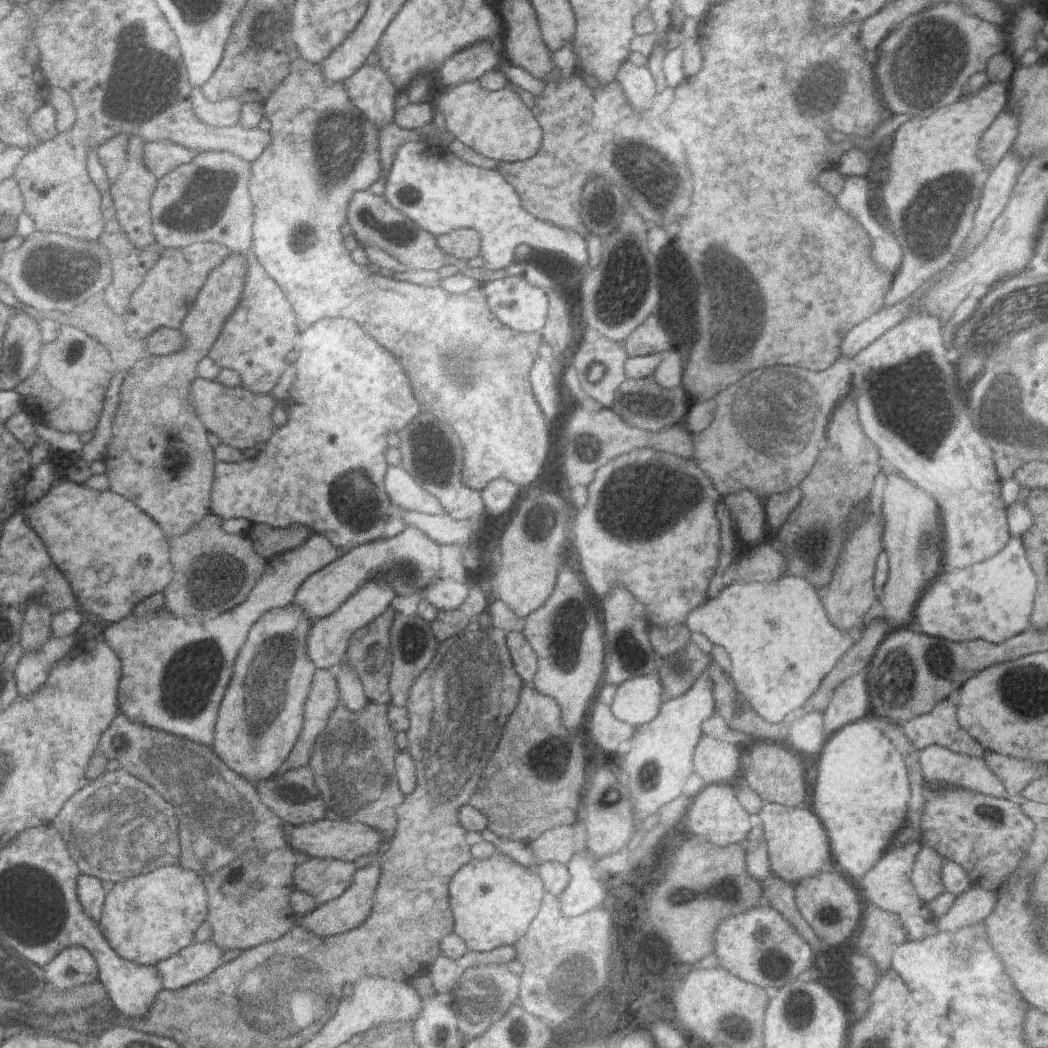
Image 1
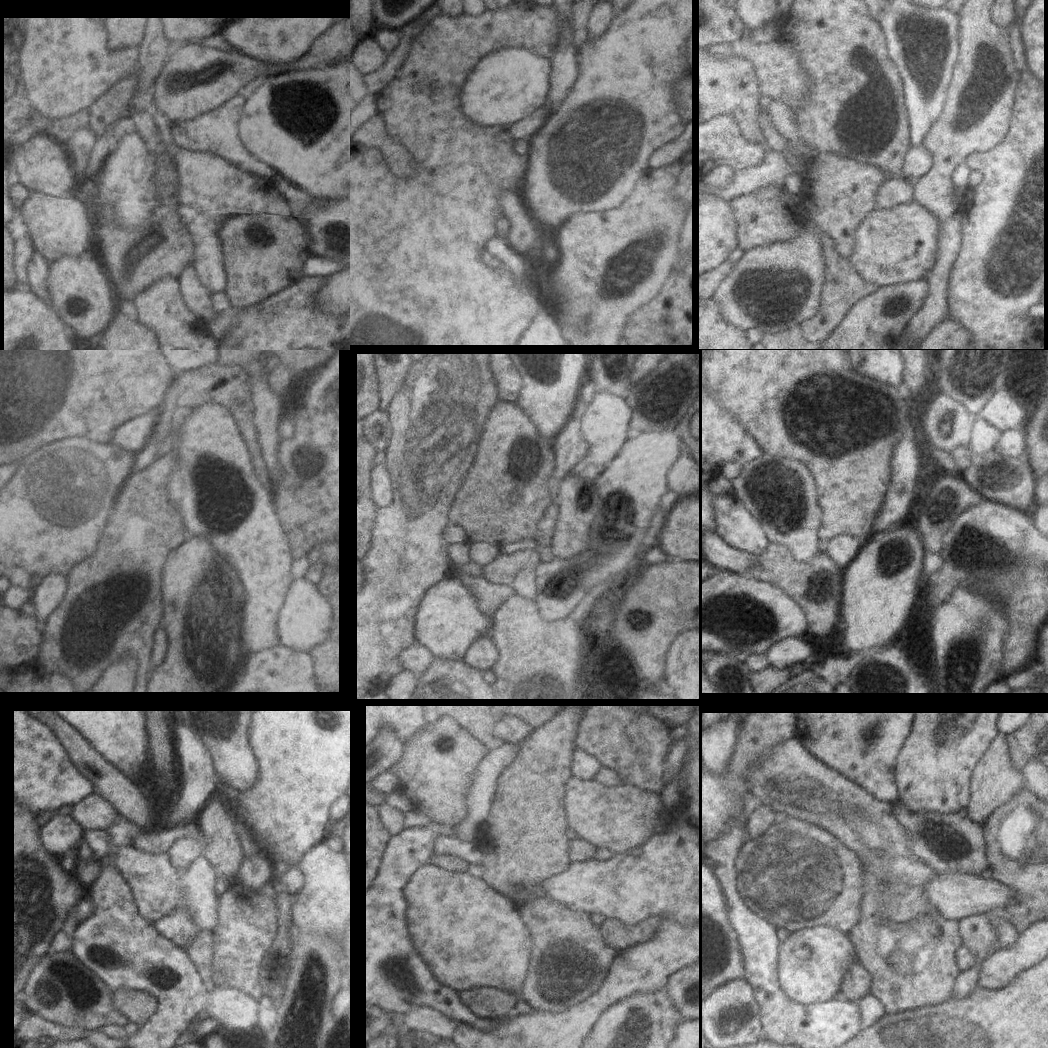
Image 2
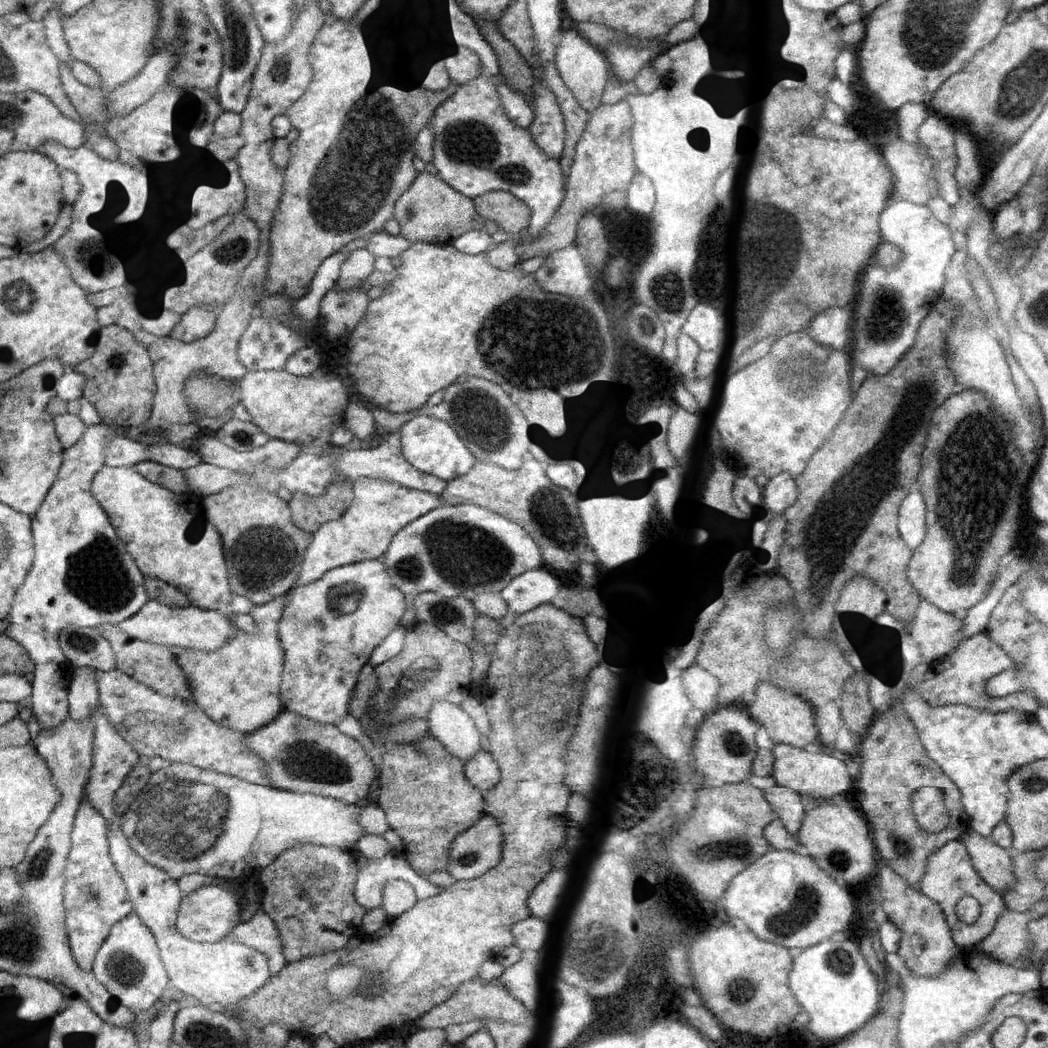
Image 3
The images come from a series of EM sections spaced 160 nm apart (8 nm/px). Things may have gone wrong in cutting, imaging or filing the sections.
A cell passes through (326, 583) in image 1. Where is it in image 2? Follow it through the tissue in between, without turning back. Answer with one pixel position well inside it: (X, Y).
(730, 614)

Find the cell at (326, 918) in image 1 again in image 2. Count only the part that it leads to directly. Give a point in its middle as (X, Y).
(1002, 965)

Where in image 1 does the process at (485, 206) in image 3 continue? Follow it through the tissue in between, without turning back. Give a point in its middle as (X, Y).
(465, 244)

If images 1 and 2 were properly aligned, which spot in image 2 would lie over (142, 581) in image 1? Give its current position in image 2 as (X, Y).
(492, 970)

